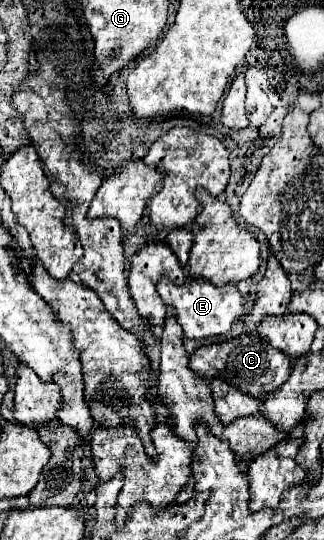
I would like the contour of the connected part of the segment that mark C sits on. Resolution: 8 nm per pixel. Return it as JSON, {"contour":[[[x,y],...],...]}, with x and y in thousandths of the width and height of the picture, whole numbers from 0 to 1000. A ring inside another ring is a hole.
{"contour":[[[744,619],[707,633],[608,644],[590,656],[583,678],[614,700],[651,704],[682,696],[701,711],[725,715],[731,722],[769,726],[775,733],[793,733],[799,741],[818,741],[830,726],[855,722],[892,700],[904,670],[873,652],[836,644],[799,619]]]}

